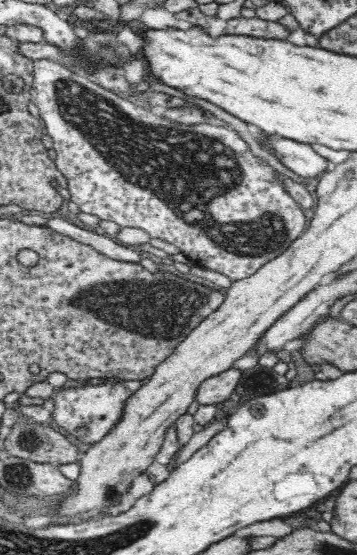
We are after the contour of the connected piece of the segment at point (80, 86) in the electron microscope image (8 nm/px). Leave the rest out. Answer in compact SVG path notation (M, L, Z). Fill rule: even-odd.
M51 59L34 60L31 100L36 114L45 123L48 134L54 140L53 148L56 152L54 163L67 179L70 200L79 206L80 212L95 214L101 220L111 220L111 222L117 222L122 227L142 228L147 234L150 234L150 238L161 238L161 240L175 244L193 264L221 272L232 281L241 280L255 274L267 261L273 260L284 250L287 250L291 243L297 240L306 230L304 209L285 188L285 176L277 172L263 159L253 155L247 142L230 126L213 126L207 123L188 125L173 122L168 118L153 114L150 107L136 101L121 99L89 76L81 72L75 73L75 71L57 64Z

